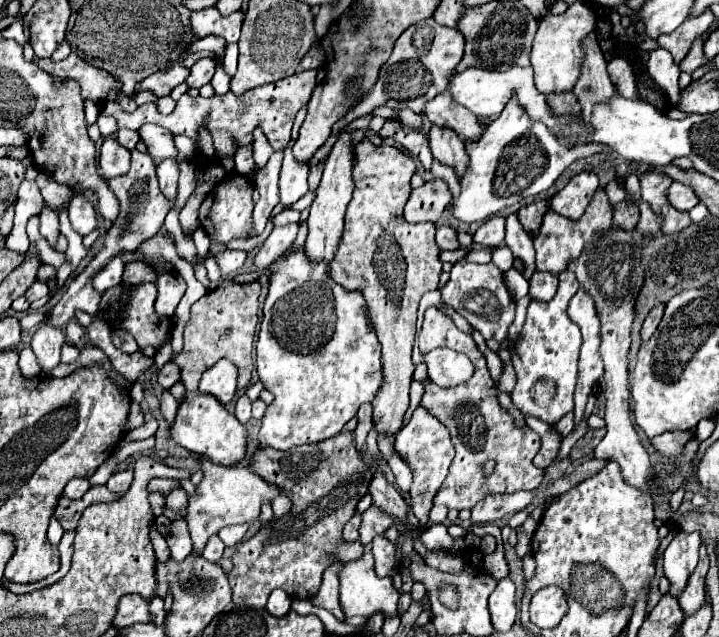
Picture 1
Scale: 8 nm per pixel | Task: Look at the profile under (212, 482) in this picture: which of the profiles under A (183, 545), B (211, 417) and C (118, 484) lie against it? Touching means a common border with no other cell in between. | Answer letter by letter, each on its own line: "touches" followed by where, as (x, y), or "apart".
A: touches (190, 535)
B: touches (220, 463)
C: apart

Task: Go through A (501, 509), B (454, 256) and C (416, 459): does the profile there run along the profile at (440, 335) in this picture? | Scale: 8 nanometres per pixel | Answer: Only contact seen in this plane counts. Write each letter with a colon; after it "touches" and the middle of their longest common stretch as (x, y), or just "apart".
A: touches (503, 493)
B: apart
C: touches (451, 442)

